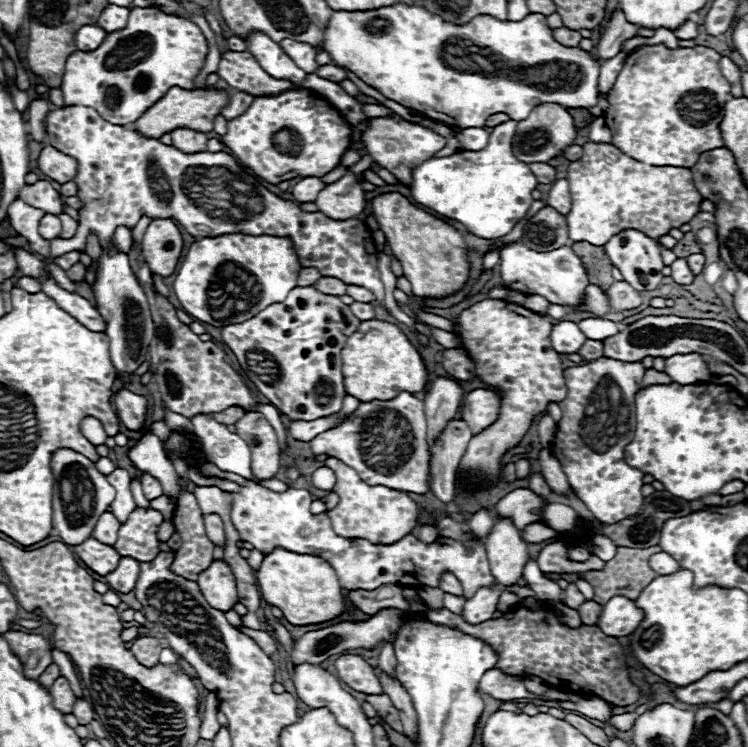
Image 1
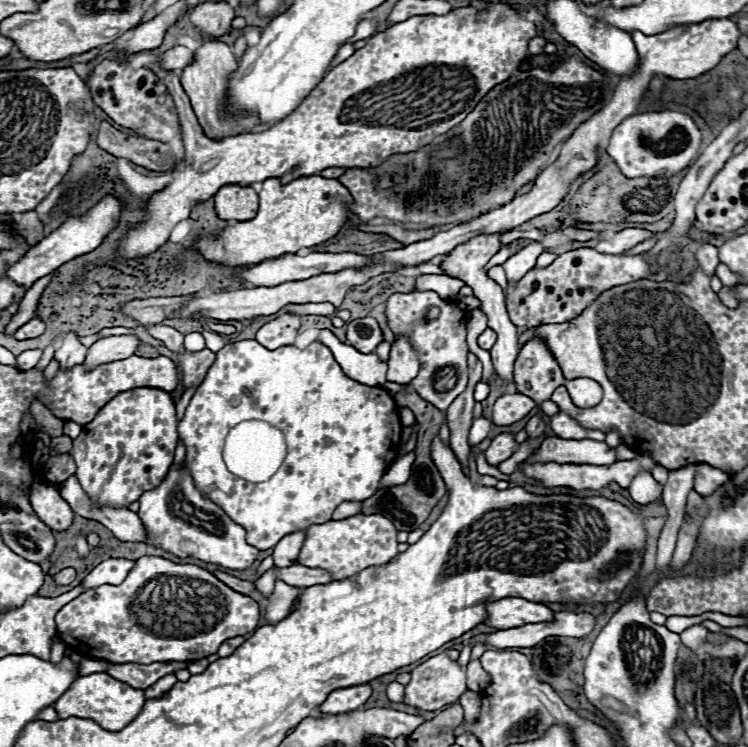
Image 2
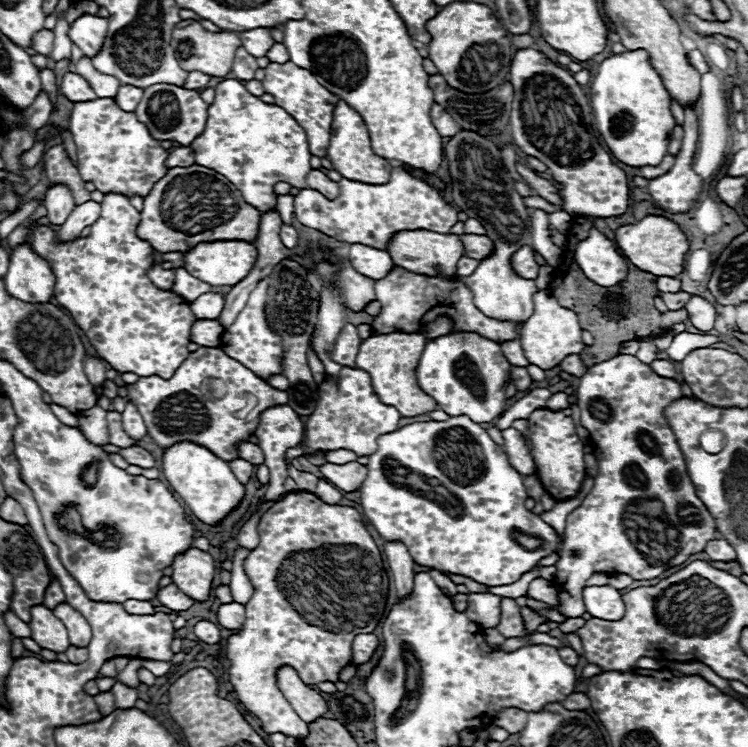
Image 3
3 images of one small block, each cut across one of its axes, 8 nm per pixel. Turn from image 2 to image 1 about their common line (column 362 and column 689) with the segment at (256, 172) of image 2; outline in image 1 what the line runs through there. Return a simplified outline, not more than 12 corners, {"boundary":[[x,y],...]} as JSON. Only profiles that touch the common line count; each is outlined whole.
{"boundary":[[640,46],[608,92],[612,144],[690,168],[732,98],[706,46]]}

